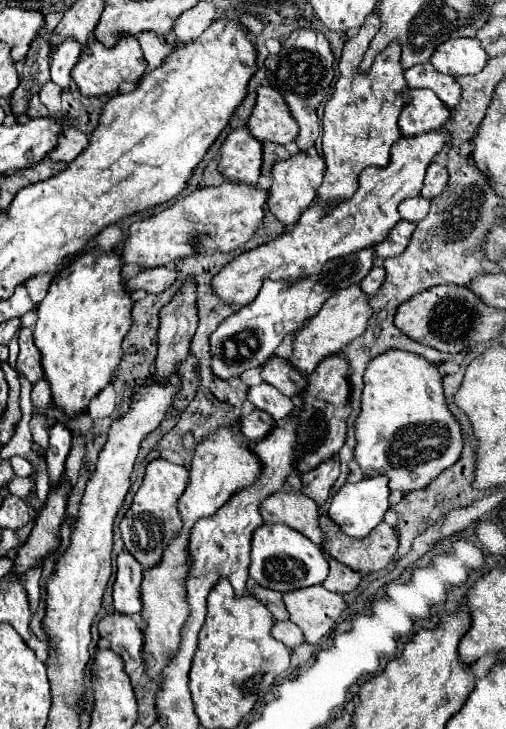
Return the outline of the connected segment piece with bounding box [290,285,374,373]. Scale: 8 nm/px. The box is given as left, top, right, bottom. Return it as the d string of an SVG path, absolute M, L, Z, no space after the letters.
M360 285L354 287L346 287L342 291L336 291L324 305L322 309L316 313L316 317L310 319L310 323L300 329L294 335L294 351L290 355L290 363L304 373L312 373L316 369L316 365L332 353L342 351L342 347L346 347L352 339L356 339L360 333L366 331L368 321L372 317L372 307L368 303L368 295L360 289Z

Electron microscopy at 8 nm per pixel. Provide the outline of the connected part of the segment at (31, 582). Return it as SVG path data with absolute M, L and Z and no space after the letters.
M36 567L24 575L24 589L28 593L28 603L30 603L32 613L38 611L38 603L40 603L40 573L42 569Z

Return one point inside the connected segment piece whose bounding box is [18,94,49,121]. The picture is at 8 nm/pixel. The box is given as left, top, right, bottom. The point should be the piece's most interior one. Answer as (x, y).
(34, 106)

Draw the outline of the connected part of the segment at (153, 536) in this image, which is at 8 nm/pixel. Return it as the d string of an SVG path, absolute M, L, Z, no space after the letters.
M160 457L146 467L144 481L136 491L134 501L120 523L126 551L132 553L144 567L158 565L168 541L180 531L182 519L178 515L178 499L184 493L186 483L188 483L188 469L184 465L176 465Z

